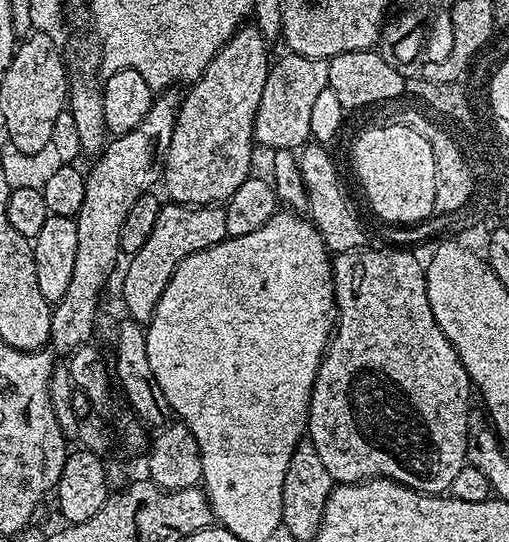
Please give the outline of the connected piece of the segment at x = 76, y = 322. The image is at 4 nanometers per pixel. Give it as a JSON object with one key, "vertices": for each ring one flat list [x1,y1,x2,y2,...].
{"vertices":[[166,90,156,97,147,110,147,118,127,134,110,139,104,150,96,157,93,169,88,169,85,177,87,198,76,216,79,230,79,250,75,253,75,271,71,273,71,283,67,294,58,304,52,305,53,321,49,331,49,344,64,354,94,338,93,327,97,324,97,307,101,304,101,291,109,280,109,275,117,268,117,256,122,255,119,246,119,230,127,213,141,196,150,195,153,187,158,187,163,176,163,158,171,146,171,134,175,134,175,118,181,109,182,93]]}

